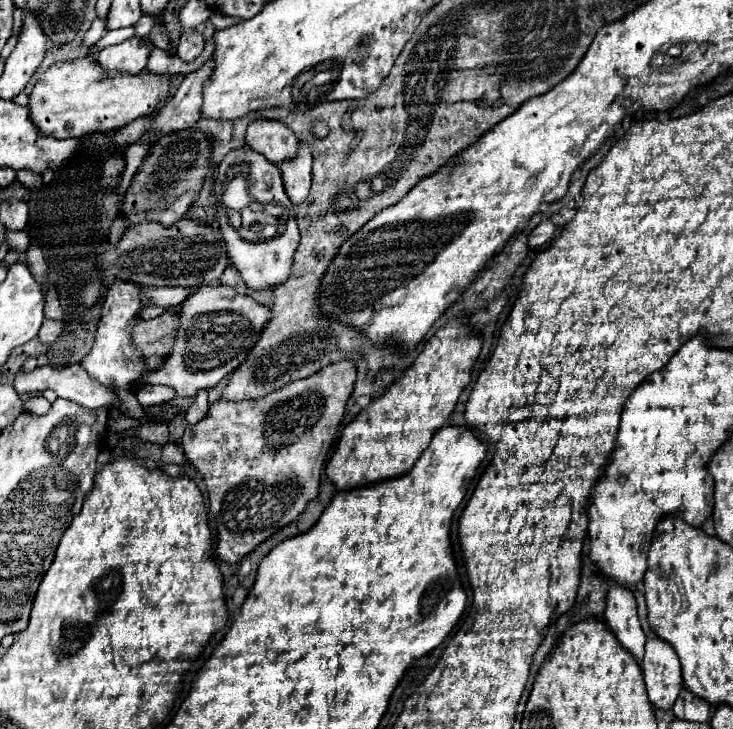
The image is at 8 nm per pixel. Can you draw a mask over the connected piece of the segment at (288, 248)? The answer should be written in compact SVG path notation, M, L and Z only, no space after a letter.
M225 216L219 218L219 228L221 228L221 234L227 244L229 260L239 270L239 274L247 286L251 286L255 290L269 290L269 288L285 282L285 276L289 276L289 268L293 262L293 252L299 244L297 228L287 228L287 230L283 230L283 234L279 234L271 240L261 240L261 242L249 242L249 240L239 238L237 234L233 234L233 228L231 228L229 220L225 220Z

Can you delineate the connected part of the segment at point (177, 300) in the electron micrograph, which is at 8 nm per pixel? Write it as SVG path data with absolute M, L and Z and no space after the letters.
M143 288L143 302L155 306L179 306L189 294L189 288Z

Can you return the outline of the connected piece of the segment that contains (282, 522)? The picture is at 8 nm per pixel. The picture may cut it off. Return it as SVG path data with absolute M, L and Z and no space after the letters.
M337 362L305 380L287 384L261 400L217 400L209 406L203 420L185 428L183 452L203 474L209 492L209 510L217 530L217 554L223 562L239 562L271 534L291 524L305 510L305 504L317 496L325 458L339 430L353 384L355 366L349 362Z

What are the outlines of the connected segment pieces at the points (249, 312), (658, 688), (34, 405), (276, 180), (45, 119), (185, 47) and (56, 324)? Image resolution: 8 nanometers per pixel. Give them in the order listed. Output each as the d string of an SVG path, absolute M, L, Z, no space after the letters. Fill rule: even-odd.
M197 286L193 296L179 306L179 330L177 340L169 356L165 356L161 368L141 377L137 388L145 385L169 386L179 398L195 396L199 390L209 390L219 384L241 360L245 360L249 348L257 342L257 332L261 332L265 320L269 320L269 310L257 304L253 298L235 292L235 288L219 286Z
M649 638L641 666L651 704L661 710L671 710L683 688L681 664L675 650L661 638Z
M35 396L25 402L25 410L33 412L33 414L45 414L45 412L49 412L49 408L51 408L51 402L47 402L43 396Z
M249 146L233 148L223 158L221 164L247 164L247 168L249 168L249 194L259 204L277 202L277 204L289 206L289 204L285 204L285 202L289 202L289 198L287 198L287 192L283 186L279 166L269 162L265 156L257 154L253 148L249 148Z
M85 56L71 62L51 64L29 94L29 116L43 136L51 138L79 138L89 132L107 132L129 124L139 116L147 116L167 96L169 76L153 74L149 70L137 76L107 74L95 58ZM91 62L91 80L89 80Z
M185 30L177 44L177 56L183 62L191 62L203 52L203 46L203 34L199 30Z
M45 320L45 324L41 326L39 340L43 344L51 344L61 334L61 330L63 330L63 322L59 322L59 320Z

